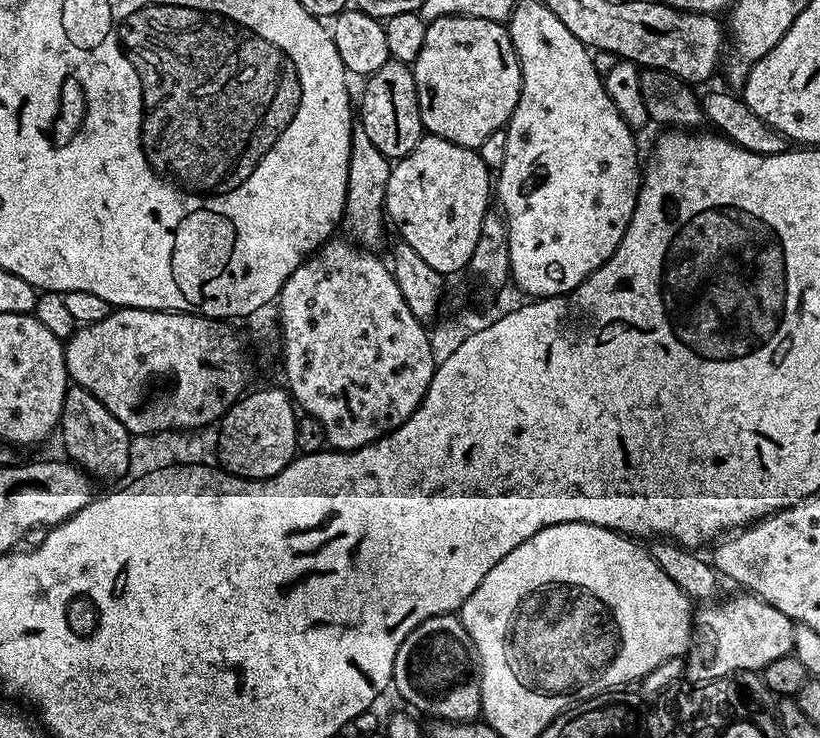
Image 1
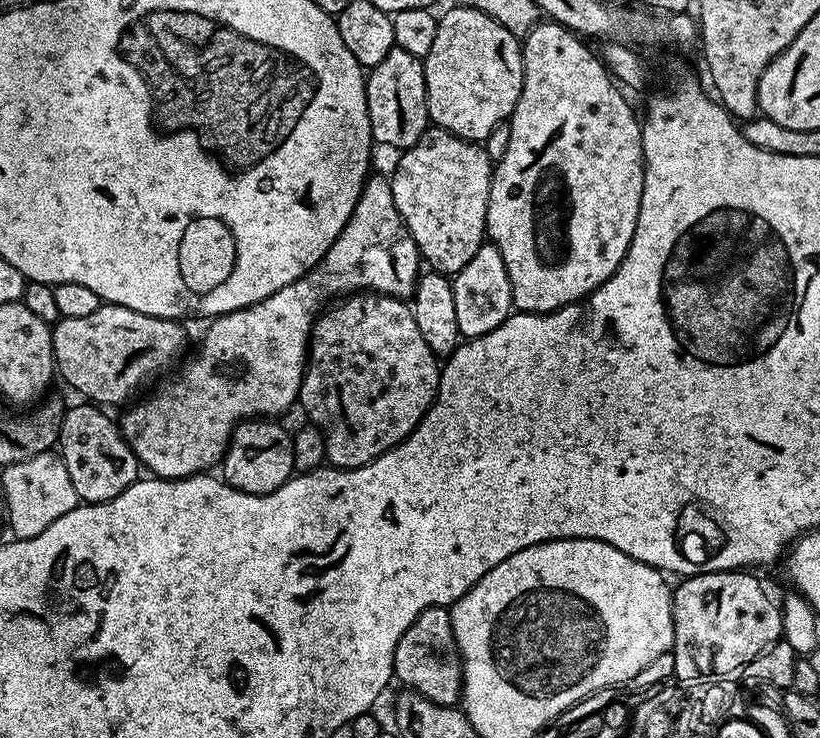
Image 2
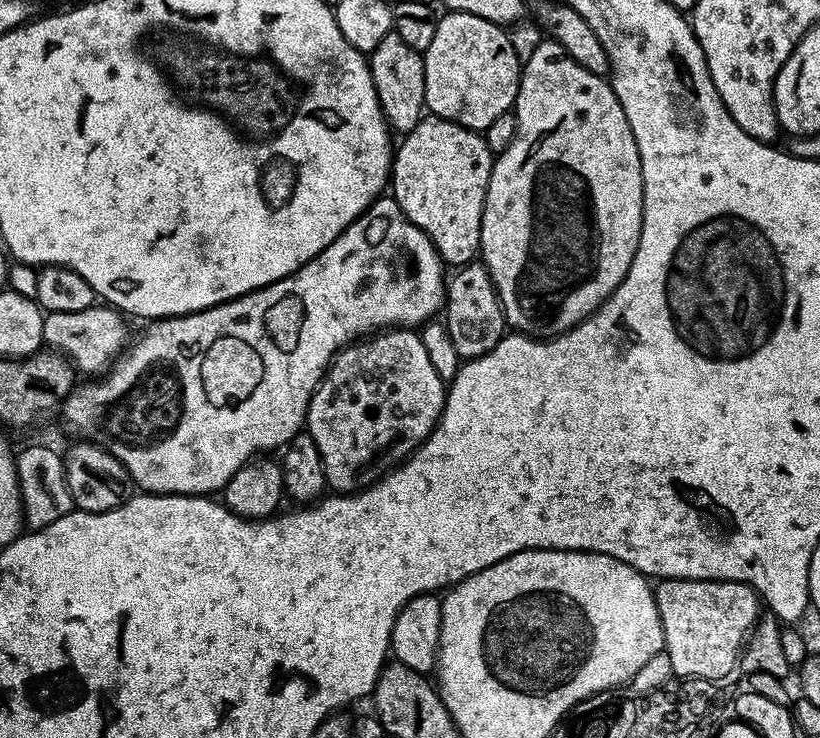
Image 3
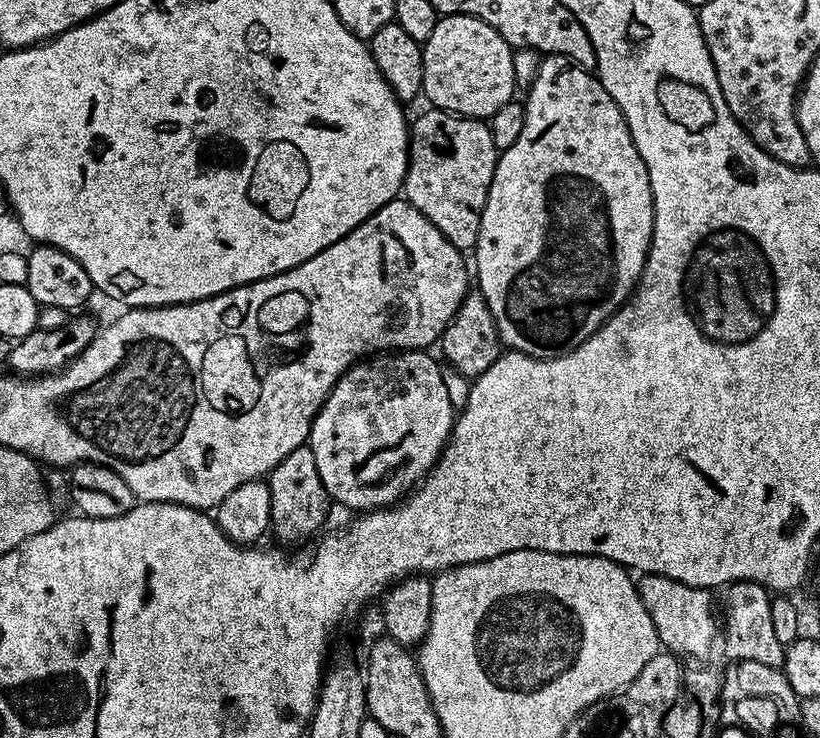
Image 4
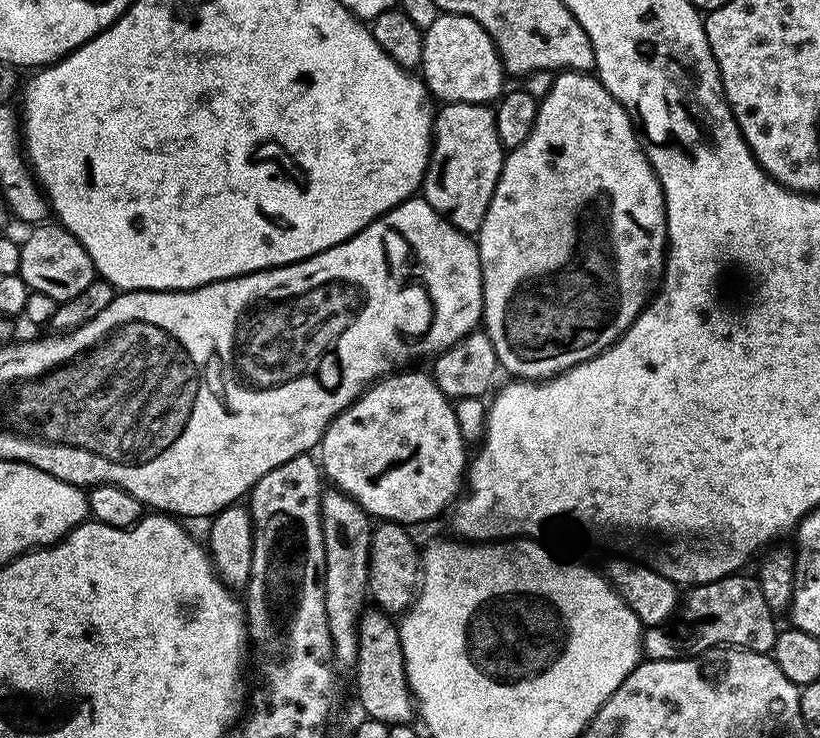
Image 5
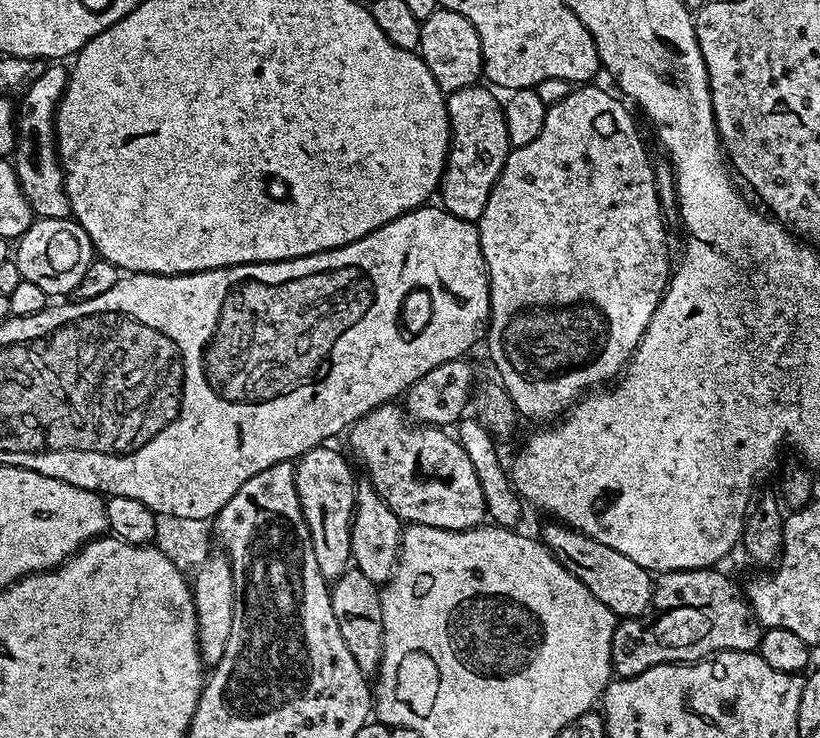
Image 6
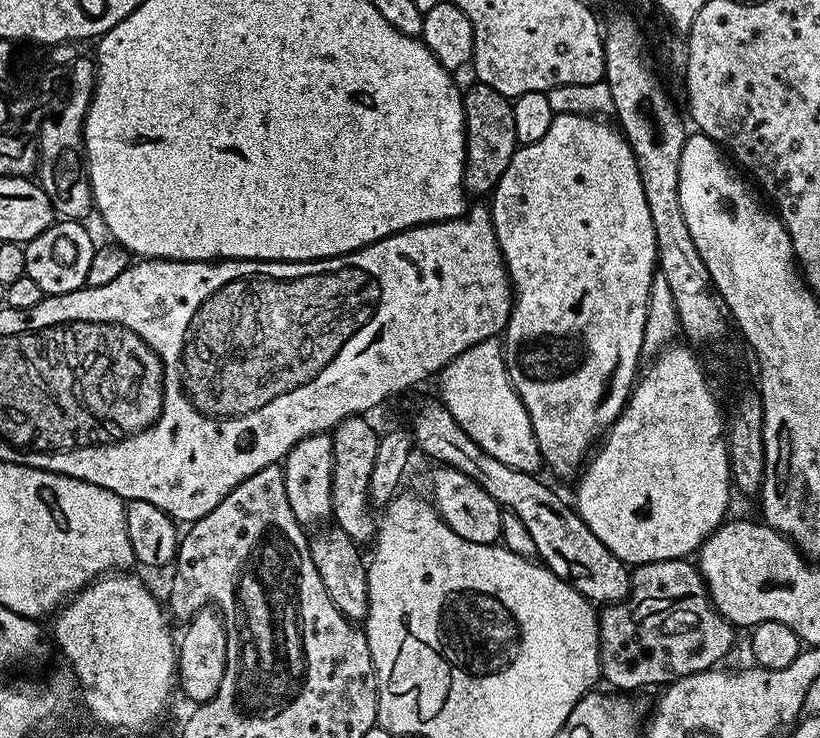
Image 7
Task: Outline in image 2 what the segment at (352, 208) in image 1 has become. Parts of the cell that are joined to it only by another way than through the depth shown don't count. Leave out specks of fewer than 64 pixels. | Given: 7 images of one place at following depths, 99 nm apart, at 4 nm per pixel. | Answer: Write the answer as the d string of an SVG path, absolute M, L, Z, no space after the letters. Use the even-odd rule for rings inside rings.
M376 174L369 175L368 179L364 182L362 194L358 198L358 202L354 206L354 210L350 214L350 218L342 230L342 234L338 234L338 238L330 246L328 253L320 259L320 263L317 264L307 276L303 276L301 280L295 280L290 286L282 286L282 290L270 294L270 298L266 298L257 304L251 304L249 308L234 310L233 312L227 312L224 316L215 317L215 319L209 323L212 325L210 325L204 332L204 341L201 342L200 349L197 350L196 356L190 357L191 355L189 355L187 359L179 365L179 368L181 367L180 373L178 373L173 380L161 379L159 381L161 384L158 385L157 388L141 402L141 404L133 403L131 407L127 409L129 412L126 413L121 420L118 420L121 436L123 436L129 447L132 448L132 453L136 455L136 459L140 461L141 465L143 465L147 471L148 468L152 471L149 473L151 473L153 477L162 480L181 480L187 476L204 474L209 470L215 469L212 467L214 467L215 464L217 467L217 465L224 459L224 451L228 449L228 441L232 439L232 429L235 428L237 424L245 420L255 420L257 418L279 417L279 412L284 412L291 406L291 404L295 405L297 403L300 395L300 387L302 386L302 378L304 377L304 365L308 359L308 341L312 335L312 326L318 313L325 307L324 299L326 299L327 296L336 298L341 294L374 292L381 296L408 298L411 297L413 290L416 288L416 280L420 276L421 271L422 257L420 251L414 242L414 238L410 234L410 230L404 225L404 219L398 214L398 210L394 206L391 183L389 183L385 177L383 180L382 177L376 176Z

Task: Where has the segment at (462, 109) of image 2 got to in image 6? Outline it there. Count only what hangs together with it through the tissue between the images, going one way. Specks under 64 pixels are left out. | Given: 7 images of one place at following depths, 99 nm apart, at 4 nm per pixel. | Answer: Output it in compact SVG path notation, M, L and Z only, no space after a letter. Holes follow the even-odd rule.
M437 7L430 18L422 21L418 54L426 62L430 74L434 74L434 82L438 82L445 94L477 83L484 70L482 46L474 26L470 26L470 22L452 8Z

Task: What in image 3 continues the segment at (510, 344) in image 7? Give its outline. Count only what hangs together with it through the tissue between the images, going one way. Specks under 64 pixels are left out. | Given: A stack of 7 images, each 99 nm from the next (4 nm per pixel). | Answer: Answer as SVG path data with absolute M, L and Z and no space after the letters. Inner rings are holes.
M541 39L538 50L527 53L522 64L520 89L516 95L514 111L516 113L514 142L510 142L510 146L506 146L506 150L499 153L492 161L492 173L482 210L482 234L478 256L488 268L490 278L494 282L507 327L525 336L551 338L569 332L574 326L581 324L589 314L602 306L602 302L606 302L606 298L610 298L610 294L614 294L622 278L626 278L626 270L630 270L630 262L634 262L642 230L644 213L642 162L638 146L634 142L634 134L630 130L630 122L626 122L626 110L622 110L611 83L605 77L586 70L586 66L576 61L557 40Z

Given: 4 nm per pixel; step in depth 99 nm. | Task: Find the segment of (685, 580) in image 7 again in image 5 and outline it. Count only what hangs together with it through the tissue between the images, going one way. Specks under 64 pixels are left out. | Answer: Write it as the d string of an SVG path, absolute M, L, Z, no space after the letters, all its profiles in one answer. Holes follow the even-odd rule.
M733 574L724 576L709 584L697 584L683 593L678 604L678 620L684 628L692 624L692 637L679 640L664 626L644 628L642 632L642 652L650 660L683 660L696 658L707 648L716 648L719 644L732 644L733 649L749 652L771 653L778 625L777 617L766 606L766 598L762 598L760 583L755 575Z

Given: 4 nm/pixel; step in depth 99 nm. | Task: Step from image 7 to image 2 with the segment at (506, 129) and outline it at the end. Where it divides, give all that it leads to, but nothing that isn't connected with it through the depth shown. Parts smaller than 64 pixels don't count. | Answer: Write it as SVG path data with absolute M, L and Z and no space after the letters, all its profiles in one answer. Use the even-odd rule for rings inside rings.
M430 126L414 142L414 146L399 153L396 173L390 176L392 197L398 214L404 219L404 225L410 230L418 246L423 263L429 269L445 274L454 274L478 254L478 246L486 240L486 210L492 185L493 161L479 143L464 140L445 128Z

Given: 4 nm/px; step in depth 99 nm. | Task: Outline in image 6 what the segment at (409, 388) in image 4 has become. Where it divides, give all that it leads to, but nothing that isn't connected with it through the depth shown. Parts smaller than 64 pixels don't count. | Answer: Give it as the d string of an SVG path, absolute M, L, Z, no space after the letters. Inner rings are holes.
M389 402L366 413L347 429L348 444L352 447L351 455L360 459L364 467L363 475L376 487L380 497L394 510L394 514L402 522L408 524L425 524L451 532L468 532L479 528L486 520L486 502L482 494L482 482L478 482L478 474L474 474L474 465L466 458L466 450L462 450L460 441L455 435L444 433L440 426L417 426L404 421L406 412L403 407Z

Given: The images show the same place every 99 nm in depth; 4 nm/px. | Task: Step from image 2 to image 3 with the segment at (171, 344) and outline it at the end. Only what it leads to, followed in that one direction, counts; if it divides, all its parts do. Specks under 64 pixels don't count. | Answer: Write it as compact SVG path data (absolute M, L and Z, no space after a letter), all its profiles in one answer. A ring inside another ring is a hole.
M111 306L74 310L74 314L50 312L42 322L42 338L49 349L71 358L77 373L84 375L85 372L85 377L96 378L107 373L130 343L128 324L123 319L127 320Z

